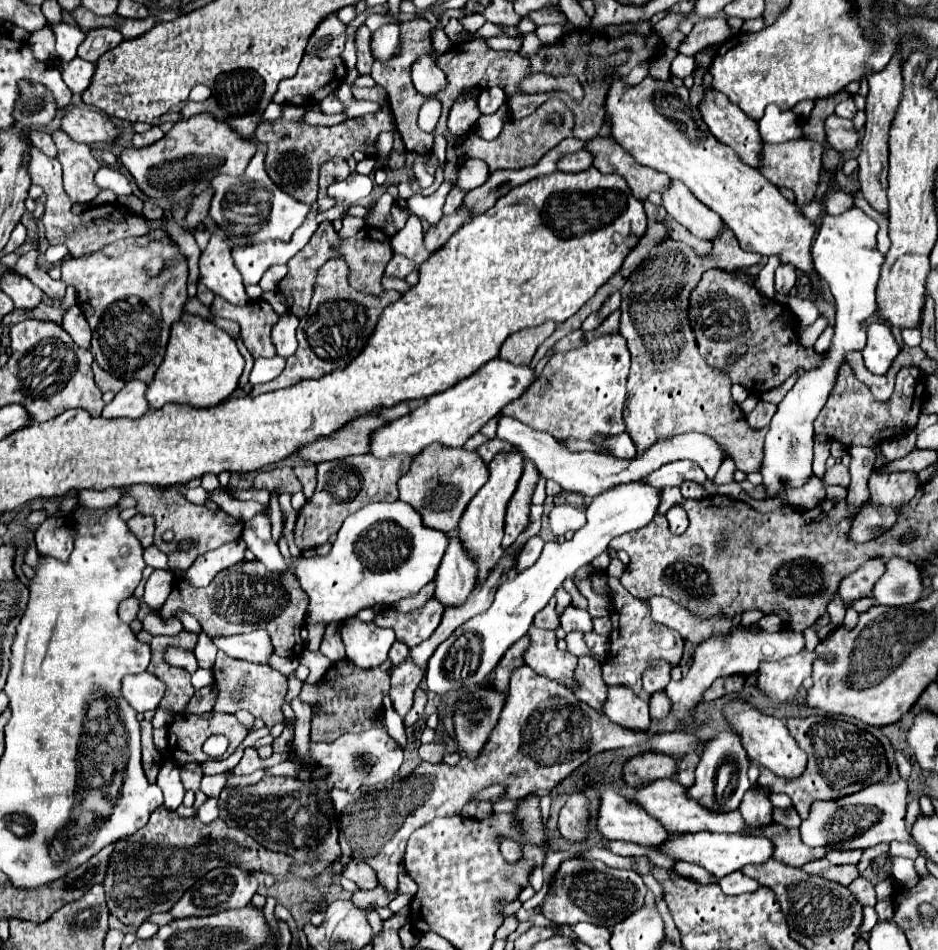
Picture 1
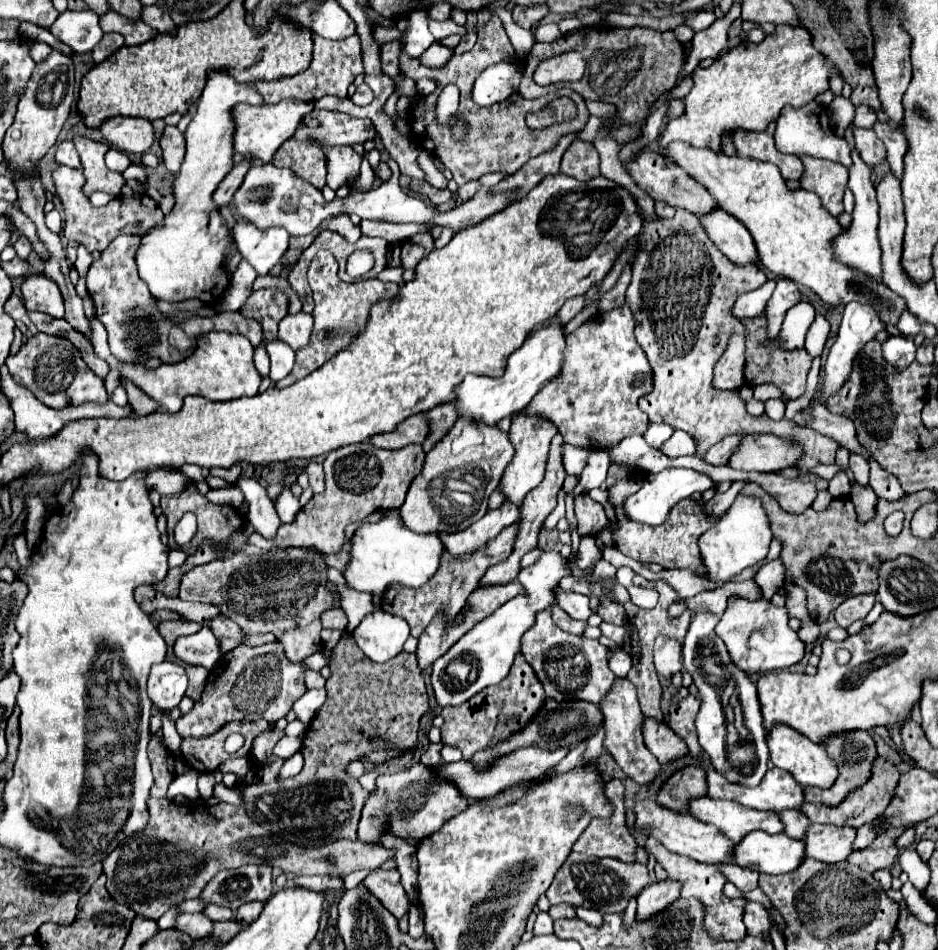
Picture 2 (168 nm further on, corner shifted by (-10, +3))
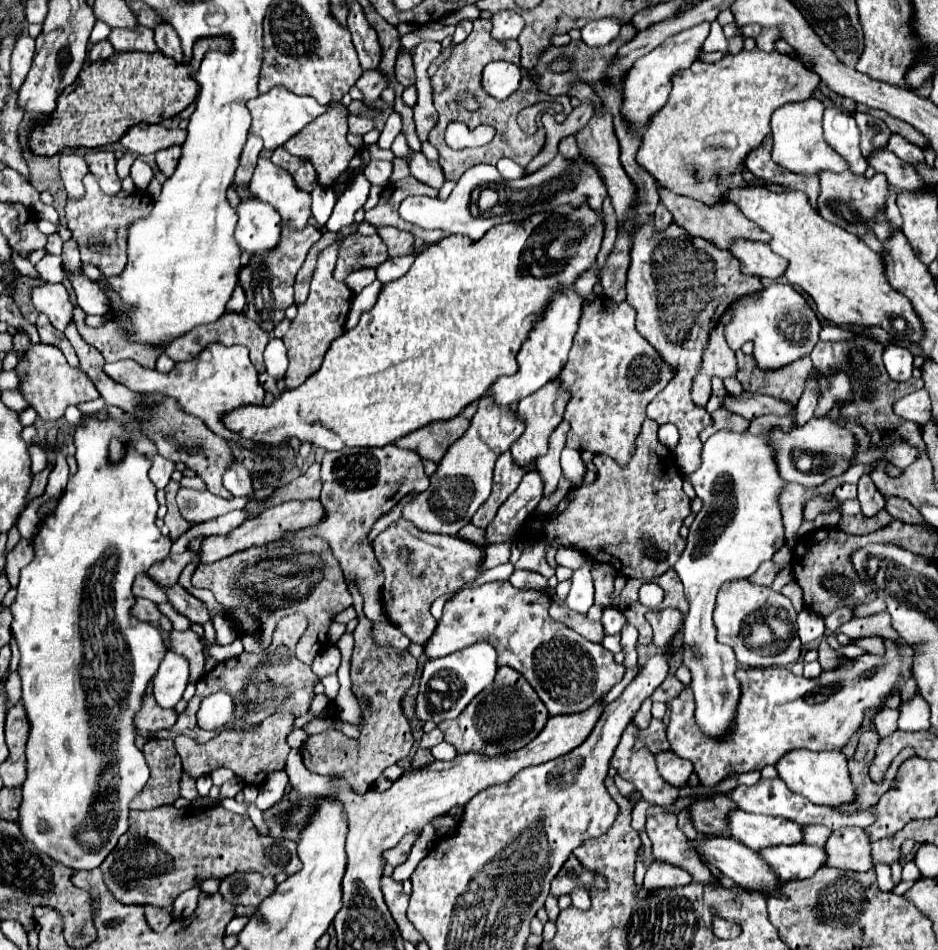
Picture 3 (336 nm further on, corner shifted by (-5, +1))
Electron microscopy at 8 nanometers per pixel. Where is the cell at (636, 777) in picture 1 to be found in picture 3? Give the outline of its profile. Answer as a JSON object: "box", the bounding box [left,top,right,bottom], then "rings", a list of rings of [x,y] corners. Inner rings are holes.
{"box":[692,794,736,836],"rings":[[[722,794],[698,798],[692,804],[694,828],[704,836],[730,836],[728,834],[728,810],[736,810],[736,804]]]}

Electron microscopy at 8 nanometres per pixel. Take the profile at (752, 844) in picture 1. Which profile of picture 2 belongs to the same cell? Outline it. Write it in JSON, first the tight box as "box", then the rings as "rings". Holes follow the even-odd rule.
{"box":[735,832,805,874],"rings":[[[749,832],[745,840],[737,842],[735,862],[743,868],[769,874],[793,872],[803,860],[805,844],[785,834],[769,836],[767,832]]]}

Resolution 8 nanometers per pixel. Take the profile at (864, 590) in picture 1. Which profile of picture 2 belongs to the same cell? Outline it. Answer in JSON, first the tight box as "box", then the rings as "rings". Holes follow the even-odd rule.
{"box":[835,594,875,628],"rings":[[[861,594],[861,596],[851,596],[845,600],[837,610],[835,610],[835,620],[841,628],[851,626],[855,620],[865,618],[875,604],[875,594]]]}

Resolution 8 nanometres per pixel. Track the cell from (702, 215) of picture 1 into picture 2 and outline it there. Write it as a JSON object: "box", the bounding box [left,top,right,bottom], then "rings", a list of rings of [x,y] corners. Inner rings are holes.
{"box":[699,208,757,264],"rings":[[[719,208],[719,212],[709,212],[709,216],[699,216],[701,226],[713,244],[735,264],[757,262],[755,242],[749,230],[731,214]]]}

